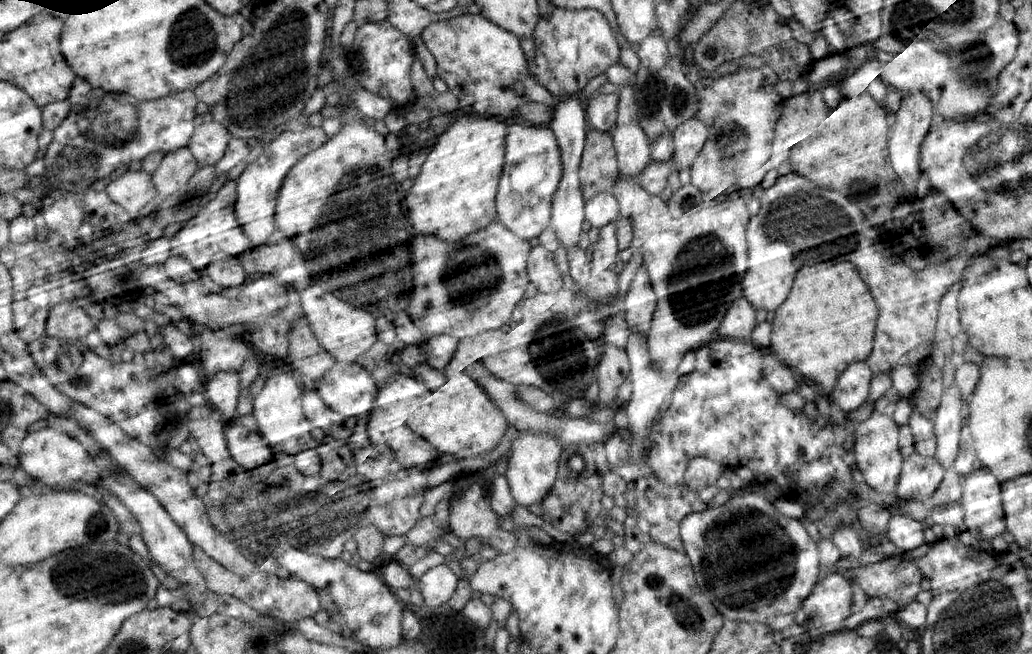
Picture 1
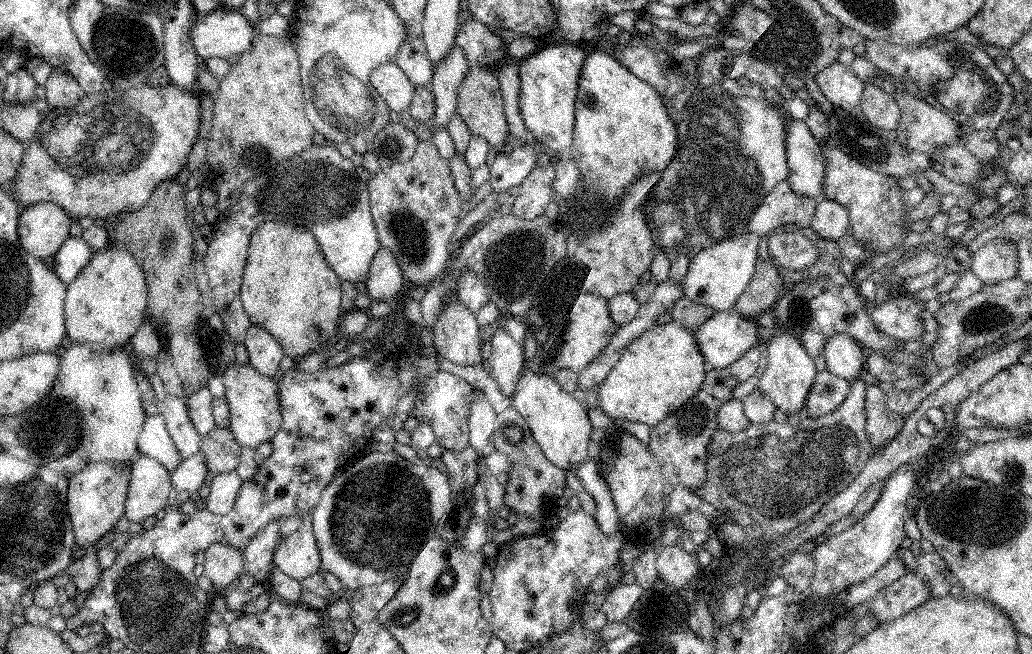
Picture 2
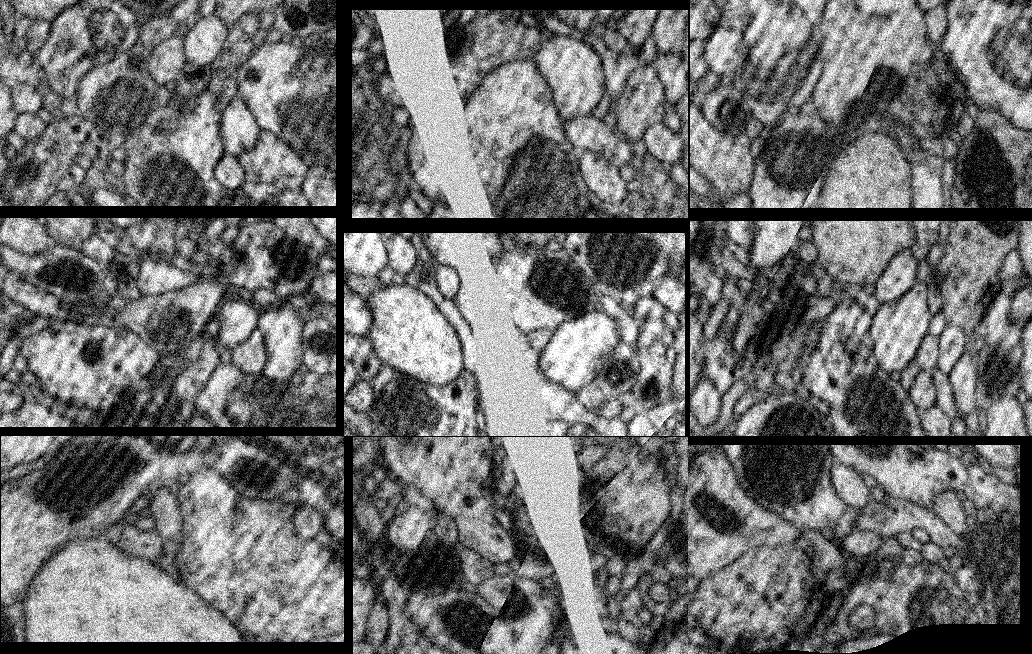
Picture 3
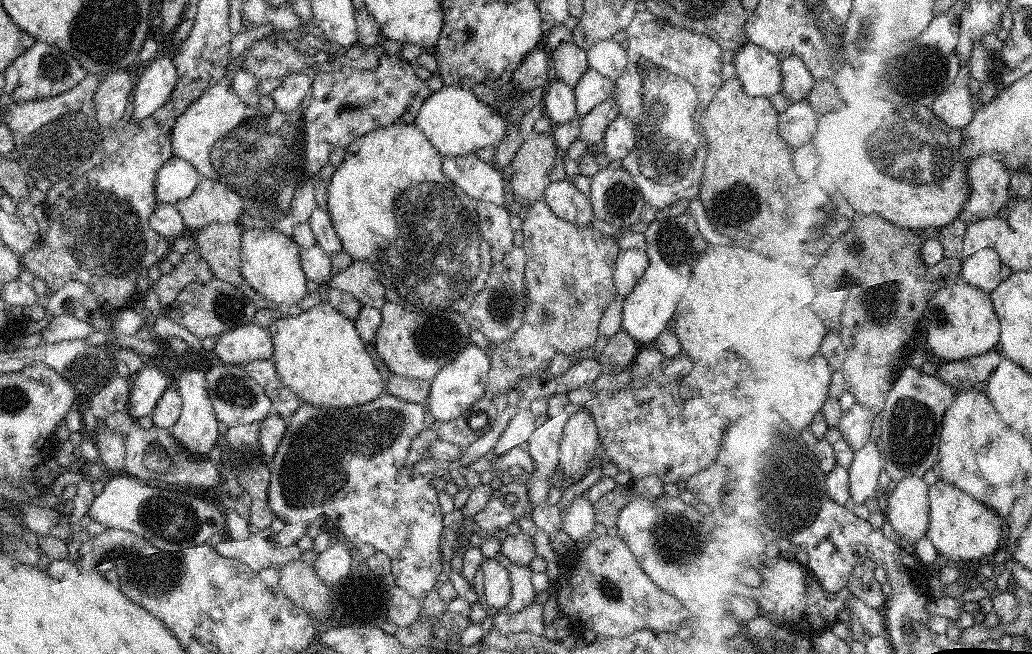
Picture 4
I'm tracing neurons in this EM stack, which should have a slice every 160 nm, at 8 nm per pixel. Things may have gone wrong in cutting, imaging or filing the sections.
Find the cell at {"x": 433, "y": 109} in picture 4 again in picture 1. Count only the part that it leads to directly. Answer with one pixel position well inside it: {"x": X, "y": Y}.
{"x": 533, "y": 165}

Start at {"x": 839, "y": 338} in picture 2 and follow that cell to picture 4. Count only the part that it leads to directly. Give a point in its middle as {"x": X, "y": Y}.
{"x": 149, "y": 385}

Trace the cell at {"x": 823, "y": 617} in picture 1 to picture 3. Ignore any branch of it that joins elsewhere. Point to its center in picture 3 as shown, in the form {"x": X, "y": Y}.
{"x": 847, "y": 483}

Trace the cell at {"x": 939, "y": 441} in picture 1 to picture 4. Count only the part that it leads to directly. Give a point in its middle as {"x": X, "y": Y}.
{"x": 864, "y": 470}

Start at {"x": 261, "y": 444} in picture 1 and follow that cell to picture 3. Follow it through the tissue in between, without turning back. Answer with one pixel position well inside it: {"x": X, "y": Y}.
{"x": 251, "y": 356}

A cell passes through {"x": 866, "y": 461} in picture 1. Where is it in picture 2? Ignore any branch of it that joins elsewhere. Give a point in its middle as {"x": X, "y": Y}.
{"x": 253, "y": 400}

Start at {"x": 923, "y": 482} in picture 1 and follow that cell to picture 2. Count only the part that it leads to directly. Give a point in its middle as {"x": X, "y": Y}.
{"x": 221, "y": 453}

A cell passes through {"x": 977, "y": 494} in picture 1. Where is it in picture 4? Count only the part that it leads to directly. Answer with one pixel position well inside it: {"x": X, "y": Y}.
{"x": 908, "y": 509}

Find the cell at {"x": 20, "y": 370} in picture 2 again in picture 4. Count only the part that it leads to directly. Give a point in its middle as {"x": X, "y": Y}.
{"x": 1021, "y": 400}

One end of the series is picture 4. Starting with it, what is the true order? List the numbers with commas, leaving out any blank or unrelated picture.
4, 3, 2, 1

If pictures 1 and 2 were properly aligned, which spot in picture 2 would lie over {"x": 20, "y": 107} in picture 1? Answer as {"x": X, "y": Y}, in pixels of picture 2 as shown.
{"x": 1024, "y": 41}

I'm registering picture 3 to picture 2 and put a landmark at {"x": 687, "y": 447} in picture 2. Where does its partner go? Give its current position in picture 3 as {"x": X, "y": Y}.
{"x": 400, "y": 416}

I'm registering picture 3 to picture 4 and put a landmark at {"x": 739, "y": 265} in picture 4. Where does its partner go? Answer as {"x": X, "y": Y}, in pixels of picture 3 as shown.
{"x": 869, "y": 150}

